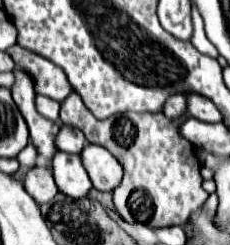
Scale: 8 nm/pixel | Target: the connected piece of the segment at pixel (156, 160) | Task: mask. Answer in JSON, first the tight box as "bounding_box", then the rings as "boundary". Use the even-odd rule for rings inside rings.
{"bounding_box":[59,91,209,229],"boundary":[[[75,91],[61,101],[59,119],[81,129],[89,143],[105,147],[125,169],[121,185],[113,191],[113,203],[115,211],[127,223],[143,223],[155,229],[183,225],[189,215],[207,201],[209,195],[201,187],[201,163],[195,147],[179,135],[179,123],[183,123],[183,119],[167,119],[163,113],[131,111],[97,119]]]}

